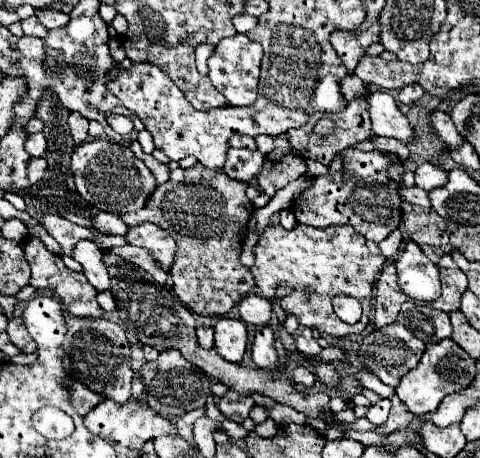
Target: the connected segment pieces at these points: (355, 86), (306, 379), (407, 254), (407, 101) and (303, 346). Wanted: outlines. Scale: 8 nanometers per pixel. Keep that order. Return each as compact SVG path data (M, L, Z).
M347 75L340 80L341 93L347 101L354 99L356 95L365 91L365 84L356 75Z
M298 365L298 367L292 371L292 379L294 379L296 385L304 385L304 387L312 387L314 381L316 381L314 373L312 373L308 367L304 367L304 365Z
M408 241L394 265L398 269L398 285L408 297L424 303L436 301L440 295L438 265L426 259L416 243Z
M406 85L404 89L400 89L398 93L398 101L404 105L412 105L416 99L420 99L424 95L424 89L418 85Z
M304 329L298 337L296 337L296 347L300 353L308 353L308 355L318 355L322 351L322 347L316 343L316 339L312 337L310 329Z

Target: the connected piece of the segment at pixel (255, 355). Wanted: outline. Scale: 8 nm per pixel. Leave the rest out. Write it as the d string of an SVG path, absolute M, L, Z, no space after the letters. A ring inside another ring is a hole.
M258 327L252 343L252 359L256 367L274 371L278 365L278 353L274 349L274 331L272 327Z

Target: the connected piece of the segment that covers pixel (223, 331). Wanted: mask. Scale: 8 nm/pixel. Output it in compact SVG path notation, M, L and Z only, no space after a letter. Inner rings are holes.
M220 317L214 325L214 331L216 331L214 347L218 355L230 363L240 363L246 351L246 341L248 341L246 325L238 319Z

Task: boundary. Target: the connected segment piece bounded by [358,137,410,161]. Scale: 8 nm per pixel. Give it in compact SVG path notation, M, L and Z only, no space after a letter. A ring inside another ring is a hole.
M372 137L368 141L358 143L358 149L364 149L364 151L372 151L372 147L378 147L380 151L390 151L394 155L402 155L402 161L410 161L410 149L406 145L400 145L396 139Z

